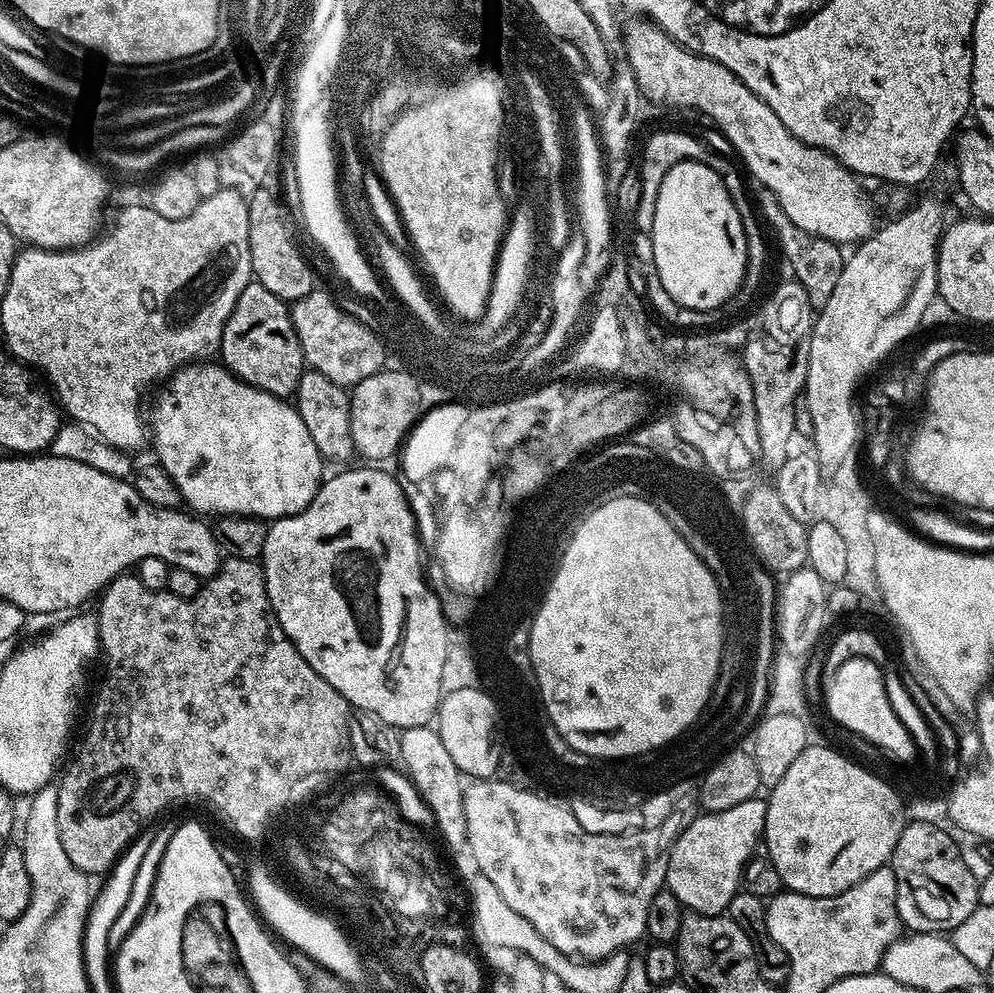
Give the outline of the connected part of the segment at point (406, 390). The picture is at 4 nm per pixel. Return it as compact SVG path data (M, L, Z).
M373 374L358 382L359 391L356 401L348 401L350 410L350 434L359 455L364 455L368 462L388 460L401 451L405 440L400 432L407 428L416 408L416 385L407 376L382 376Z

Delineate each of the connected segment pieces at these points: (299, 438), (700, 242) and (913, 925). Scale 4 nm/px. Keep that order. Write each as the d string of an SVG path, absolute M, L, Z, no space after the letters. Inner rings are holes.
M193 362L176 369L166 380L163 381L160 393L156 396L156 401L152 404L152 420L150 416L150 448L156 451L155 459L159 466L163 468L166 475L172 479L171 487L189 504L187 507L193 513L209 512L212 518L221 516L254 516L265 522L279 520L281 516L292 516L302 509L316 497L316 491L322 483L320 471L326 467L322 459L318 446L314 446L314 438L310 438L310 430L306 430L306 422L298 414L298 410L287 399L266 394L246 382L242 382L224 367L223 363L208 364L212 362Z
M680 160L662 178L650 235L656 273L674 302L711 312L723 309L739 292L748 265L744 223L726 186L710 166Z
M928 818L905 823L902 834L898 838L898 846L894 846L894 854L890 867L896 879L896 909L900 915L901 925L913 933L930 932L948 934L957 928L978 906L978 881L966 868L966 863L959 854L958 846L953 840L953 833L943 827L934 825Z

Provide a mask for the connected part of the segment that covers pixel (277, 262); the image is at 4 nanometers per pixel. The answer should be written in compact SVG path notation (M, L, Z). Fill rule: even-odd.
M268 186L259 188L247 197L252 274L255 283L266 286L266 290L270 290L270 294L274 294L279 300L295 302L313 292L312 268L304 261L299 246L292 241L292 232L284 221L284 212L270 189Z

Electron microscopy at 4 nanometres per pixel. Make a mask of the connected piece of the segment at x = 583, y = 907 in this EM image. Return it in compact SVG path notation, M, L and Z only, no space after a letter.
M501 778L478 780L465 787L464 817L468 835L466 846L474 854L474 862L478 862L478 870L482 870L482 874L486 874L486 878L490 878L490 882L494 884L494 890L498 890L498 894L502 894L502 902L506 902L506 906L510 906L510 910L514 910L514 914L526 918L526 922L530 922L530 926L534 926L534 930L538 930L538 934L542 934L542 938L546 938L546 942L550 942L550 946L554 946L564 956L579 958L584 962L605 960L610 954L627 949L629 947L627 944L632 944L639 936L645 935L646 910L650 906L650 898L654 898L654 894L665 887L668 879L668 854L672 850L672 844L685 830L680 824L687 828L693 821L688 816L688 804L680 804L680 812L676 812L676 816L672 816L672 820L661 819L653 828L645 826L639 830L625 832L623 835L594 834L589 830L584 830L578 824L577 818L574 818L567 803L559 804L558 801L551 800L548 794L528 792L519 784L508 784Z

